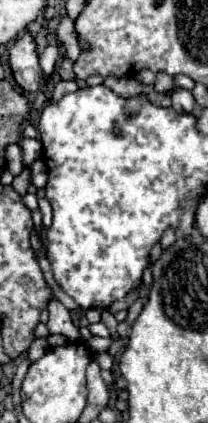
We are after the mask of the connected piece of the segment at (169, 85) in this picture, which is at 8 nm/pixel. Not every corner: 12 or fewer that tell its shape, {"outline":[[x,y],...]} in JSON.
{"outline":[[166,72],[156,74],[156,88],[162,94],[174,90],[174,80]]}

